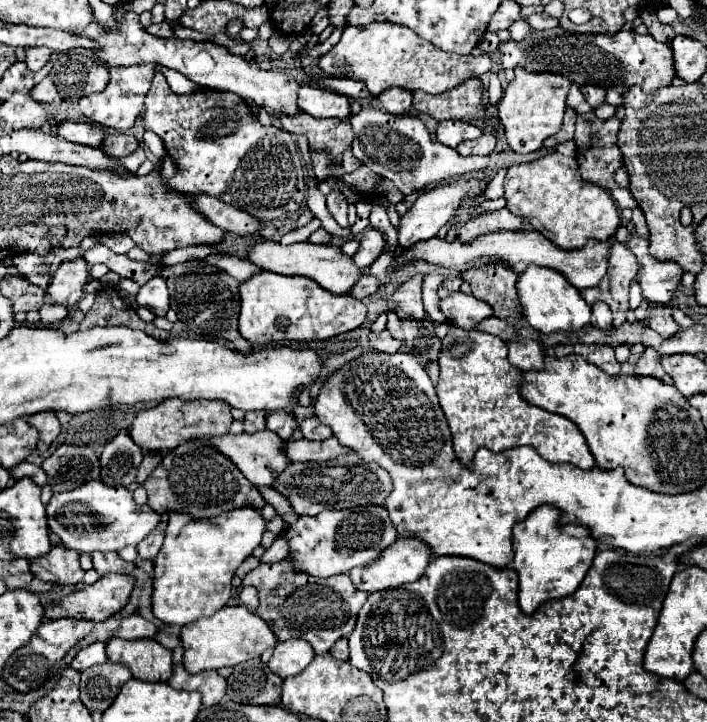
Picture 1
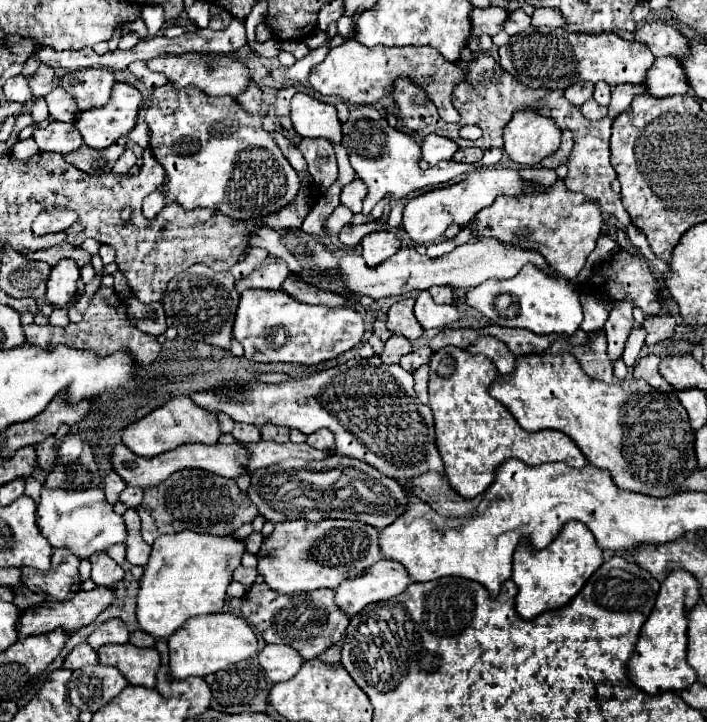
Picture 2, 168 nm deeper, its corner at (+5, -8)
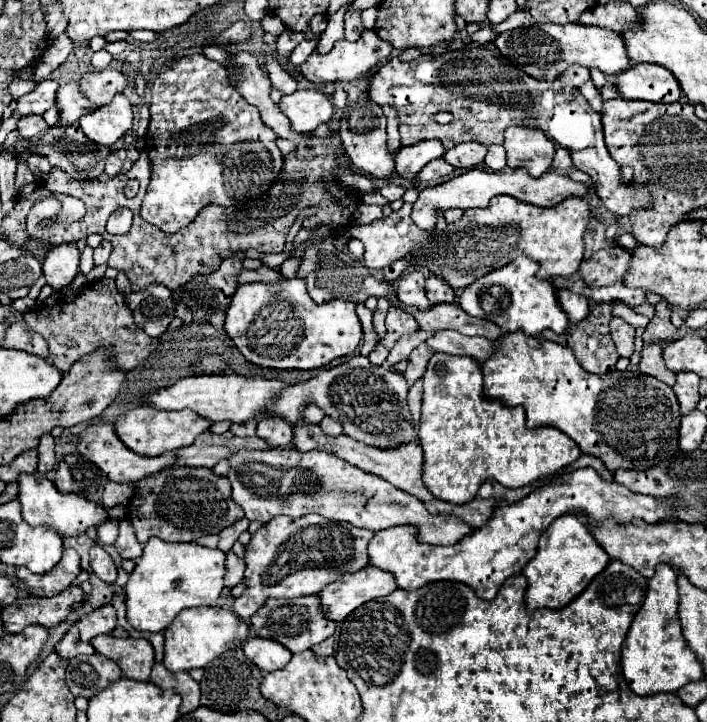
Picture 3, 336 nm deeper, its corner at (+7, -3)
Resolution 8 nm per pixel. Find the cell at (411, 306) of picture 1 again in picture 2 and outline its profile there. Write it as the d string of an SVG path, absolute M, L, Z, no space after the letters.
M403 298L389 308L387 330L391 334L403 334L409 340L417 340L423 334L423 328L413 314L413 298Z

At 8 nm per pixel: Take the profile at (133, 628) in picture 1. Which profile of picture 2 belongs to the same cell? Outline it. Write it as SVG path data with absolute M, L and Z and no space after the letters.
M111 618L109 622L103 622L93 634L89 634L87 644L95 650L99 650L105 644L125 644L129 640L129 630L121 618Z

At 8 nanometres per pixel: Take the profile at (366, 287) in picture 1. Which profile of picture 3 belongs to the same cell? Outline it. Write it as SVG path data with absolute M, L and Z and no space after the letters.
M261 265L255 271L247 271L243 269L243 273L239 275L239 283L251 283L251 281L261 281L261 283L279 283L283 281L283 275L267 265Z

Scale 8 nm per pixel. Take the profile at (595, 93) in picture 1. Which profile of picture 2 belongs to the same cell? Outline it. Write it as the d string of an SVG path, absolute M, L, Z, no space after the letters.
M577 82L577 86L569 86L565 90L565 98L577 106L581 106L585 100L593 98L593 82Z

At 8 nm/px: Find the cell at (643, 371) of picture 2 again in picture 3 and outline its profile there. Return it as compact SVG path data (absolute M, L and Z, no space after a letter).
M647 345L641 351L641 361L639 361L639 371L645 375L651 375L667 385L675 385L675 375L665 367L663 359L661 359L661 345Z

